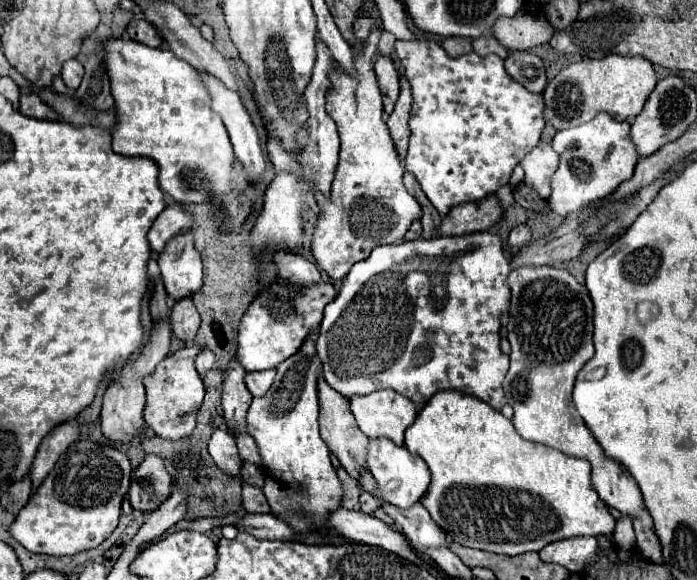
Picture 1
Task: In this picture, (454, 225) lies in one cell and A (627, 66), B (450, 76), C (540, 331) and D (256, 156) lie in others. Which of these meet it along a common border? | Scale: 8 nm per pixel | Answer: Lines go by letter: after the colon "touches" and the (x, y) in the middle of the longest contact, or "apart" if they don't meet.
A: apart
B: touches (468, 202)
C: apart
D: apart

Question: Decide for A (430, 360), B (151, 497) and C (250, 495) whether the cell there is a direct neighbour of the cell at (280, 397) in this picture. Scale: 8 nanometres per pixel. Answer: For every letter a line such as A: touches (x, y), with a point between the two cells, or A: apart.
A: touches (318, 357)
B: apart
C: touches (266, 499)

